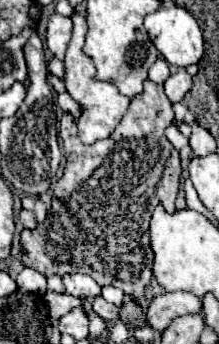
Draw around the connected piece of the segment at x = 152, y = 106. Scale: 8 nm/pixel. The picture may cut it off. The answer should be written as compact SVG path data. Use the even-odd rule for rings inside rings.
M145 80L143 92L131 98L131 104L129 104L127 114L125 114L123 120L119 122L117 130L115 130L109 138L105 138L105 140L99 140L99 142L95 142L95 144L91 144L91 146L85 146L85 144L81 144L79 136L75 134L75 124L71 124L69 120L65 120L65 122L61 124L61 138L63 138L63 148L65 148L67 164L65 164L63 176L53 184L53 206L51 206L51 214L49 214L49 218L47 218L49 228L47 228L47 230L35 230L31 238L21 238L21 246L23 246L23 252L25 252L23 264L25 264L27 268L33 268L33 270L41 272L41 274L47 276L47 278L49 278L49 276L55 276L55 274L57 274L57 276L63 276L63 274L73 274L73 272L87 274L87 276L91 276L99 286L117 286L117 288L121 288L127 296L131 296L131 298L141 298L141 296L145 294L145 290L147 290L151 278L153 278L153 256L155 256L155 254L153 254L153 250L151 250L151 246L149 246L149 220L151 220L151 214L153 214L155 206L159 206L159 204L163 204L163 208L165 208L169 214L173 214L173 212L175 212L175 198L177 198L177 194L179 194L179 180L181 180L179 152L177 152L177 148L165 138L165 128L167 128L171 122L173 122L171 102L167 100L167 96L165 96L165 92L163 92L163 86L161 86L161 84L155 84L155 82L151 82L151 80Z

